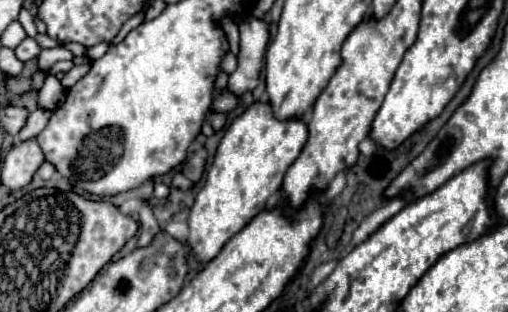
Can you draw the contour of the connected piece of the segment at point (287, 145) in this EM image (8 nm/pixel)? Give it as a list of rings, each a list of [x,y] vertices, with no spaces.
[[[255,101],[237,119],[233,119],[233,123],[227,127],[227,131],[217,147],[213,165],[207,173],[207,181],[205,181],[203,189],[197,193],[195,203],[191,207],[191,213],[189,213],[189,239],[187,239],[187,243],[191,245],[193,253],[201,261],[211,261],[237,231],[241,231],[261,209],[265,209],[269,195],[275,193],[277,189],[281,189],[283,177],[285,177],[289,165],[301,153],[301,149],[307,141],[307,135],[309,135],[309,129],[301,117],[281,121],[273,115],[269,101]]]

